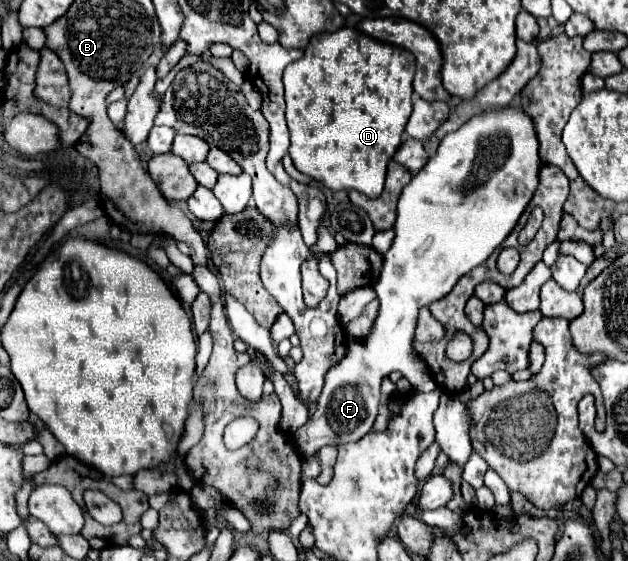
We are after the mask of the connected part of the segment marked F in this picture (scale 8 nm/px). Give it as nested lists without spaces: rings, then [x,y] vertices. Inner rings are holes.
[[[500,108],[488,110],[478,116],[472,116],[462,128],[450,132],[442,138],[436,154],[428,160],[428,164],[410,180],[410,184],[402,190],[398,200],[398,218],[394,224],[394,244],[384,254],[380,278],[374,286],[380,312],[374,322],[372,334],[360,344],[360,340],[348,342],[348,354],[340,364],[330,368],[326,374],[324,390],[317,400],[316,412],[310,420],[300,426],[292,440],[296,452],[302,458],[310,458],[322,446],[338,446],[346,442],[356,442],[364,434],[372,430],[372,424],[378,414],[380,404],[380,382],[390,372],[402,372],[408,382],[414,386],[414,392],[432,392],[436,384],[432,376],[426,372],[426,364],[414,352],[414,324],[418,318],[418,310],[428,306],[434,300],[444,298],[454,284],[472,268],[482,264],[514,230],[518,218],[526,210],[538,188],[538,172],[540,172],[540,156],[538,156],[538,136],[534,128],[534,120],[520,108]]]

